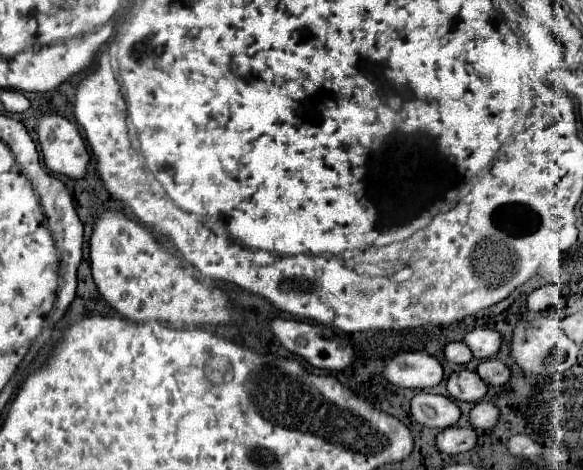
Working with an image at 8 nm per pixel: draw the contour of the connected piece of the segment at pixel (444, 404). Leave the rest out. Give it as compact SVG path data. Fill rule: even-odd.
M424 391L414 395L410 411L418 423L436 429L452 427L460 419L460 409L452 399Z

